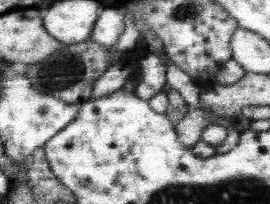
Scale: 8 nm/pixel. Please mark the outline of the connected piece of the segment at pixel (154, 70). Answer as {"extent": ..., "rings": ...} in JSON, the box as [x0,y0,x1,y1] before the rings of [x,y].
{"extent":[133,52,168,101],"rings":[[[146,52],[146,57],[140,60],[139,73],[141,81],[136,85],[133,93],[145,101],[150,100],[157,94],[166,92],[168,85],[164,80],[165,61],[159,58],[159,56],[164,55],[164,52],[163,54]]]}

